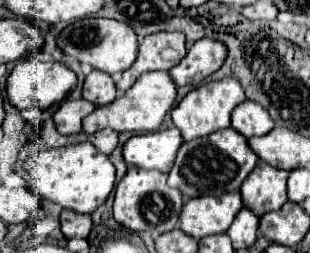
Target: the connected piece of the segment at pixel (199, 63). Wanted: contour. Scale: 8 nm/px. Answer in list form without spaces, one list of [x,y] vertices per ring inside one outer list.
[[[199,39],[183,57],[181,63],[177,63],[173,69],[169,69],[171,79],[175,85],[199,85],[203,79],[207,79],[211,73],[215,73],[225,61],[225,47],[219,41],[213,39]]]

